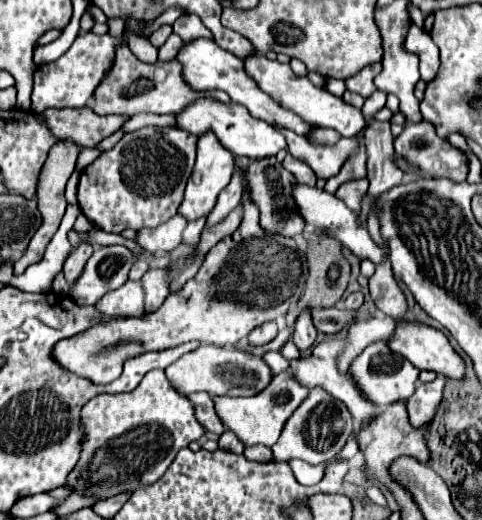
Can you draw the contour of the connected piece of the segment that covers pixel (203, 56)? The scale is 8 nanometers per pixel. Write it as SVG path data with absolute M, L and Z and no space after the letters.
M194 39L192 43L184 43L178 49L178 53L176 53L176 61L182 65L184 81L194 91L214 91L214 89L226 91L234 103L244 105L258 119L264 119L268 123L276 123L276 125L288 127L288 129L296 131L298 135L306 135L310 131L310 125L308 123L304 123L292 111L282 109L276 101L272 101L270 95L266 95L264 91L258 89L258 85L244 73L242 59L236 59L236 55L232 55L232 53L216 47L214 41L210 41L210 39Z

